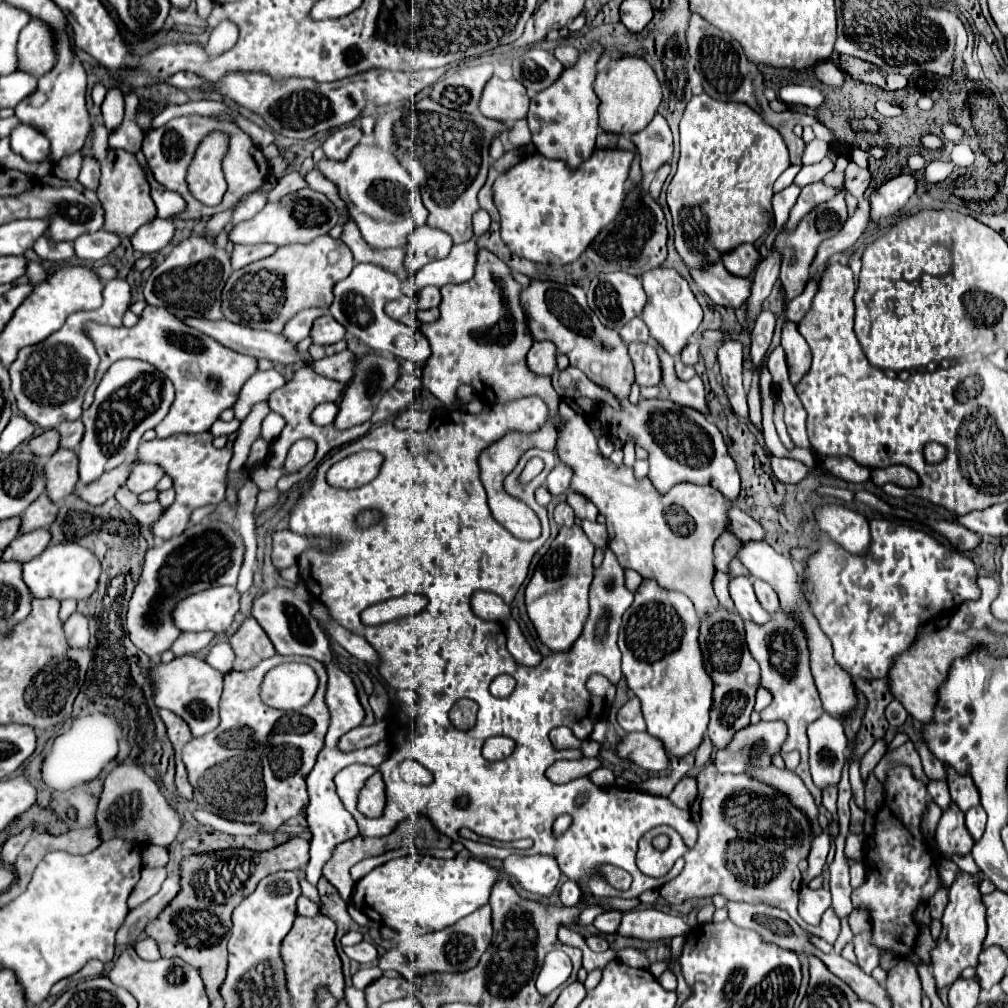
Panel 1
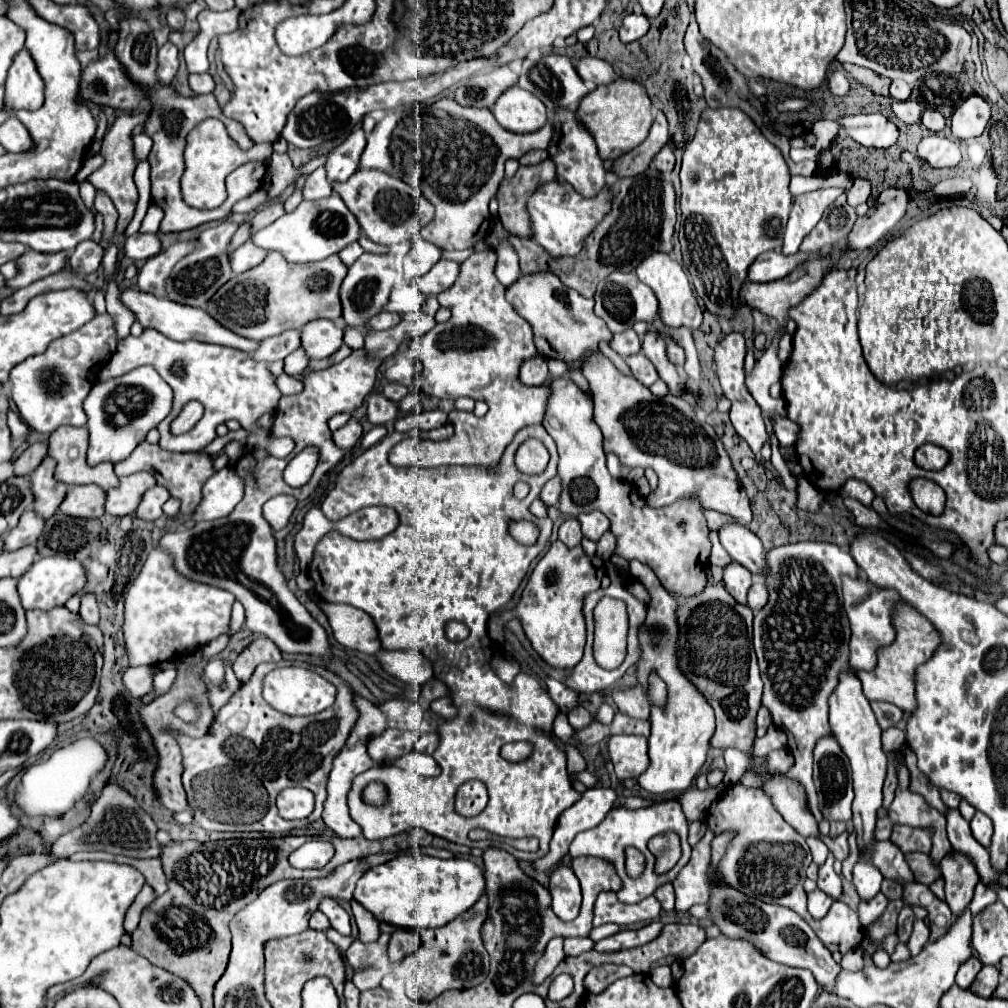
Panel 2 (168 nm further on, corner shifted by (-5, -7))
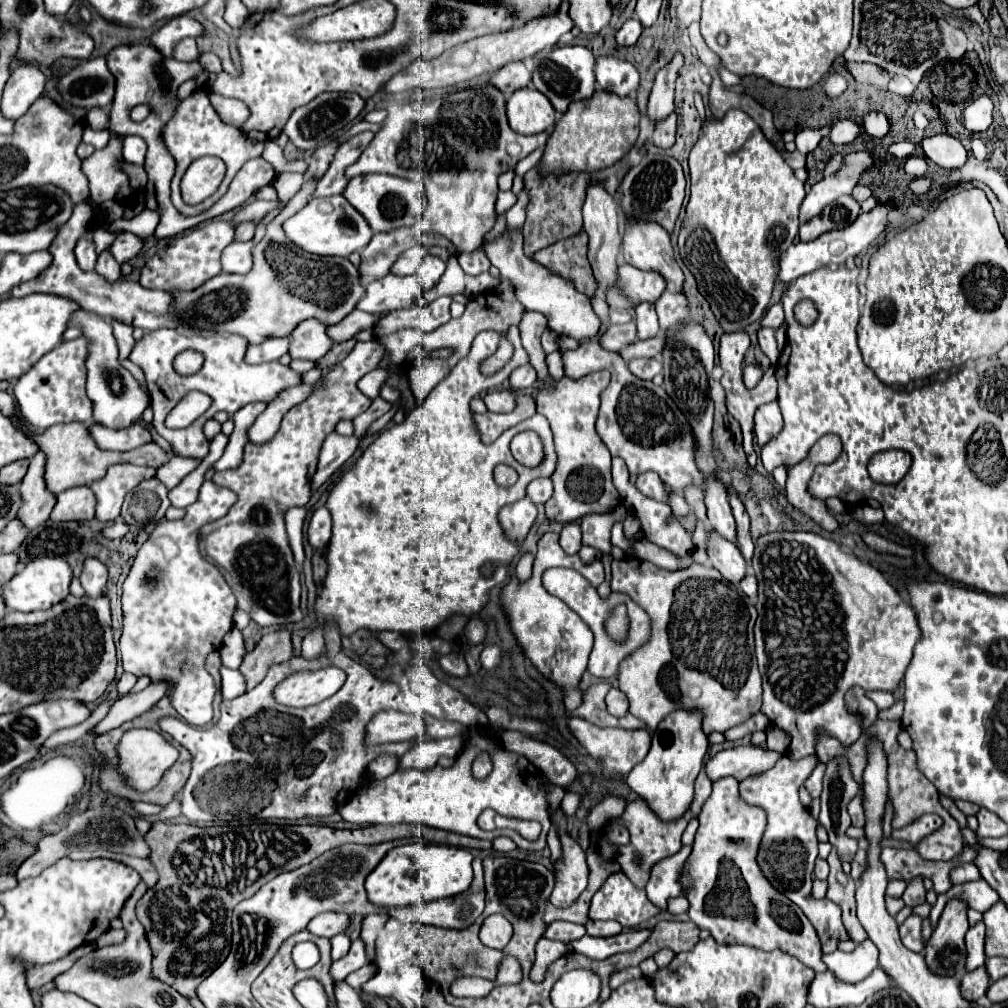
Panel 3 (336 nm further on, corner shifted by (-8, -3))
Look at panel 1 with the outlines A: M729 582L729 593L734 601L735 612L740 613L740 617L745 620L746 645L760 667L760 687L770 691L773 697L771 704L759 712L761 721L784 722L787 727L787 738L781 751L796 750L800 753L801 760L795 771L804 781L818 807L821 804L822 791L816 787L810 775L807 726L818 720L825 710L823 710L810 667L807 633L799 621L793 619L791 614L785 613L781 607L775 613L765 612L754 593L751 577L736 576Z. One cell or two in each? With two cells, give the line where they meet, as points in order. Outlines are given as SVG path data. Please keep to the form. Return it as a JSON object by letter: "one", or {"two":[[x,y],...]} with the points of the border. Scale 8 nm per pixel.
{"A":{"two":[[771,613],[769,618],[762,623],[758,623],[755,620],[745,621]]}}

